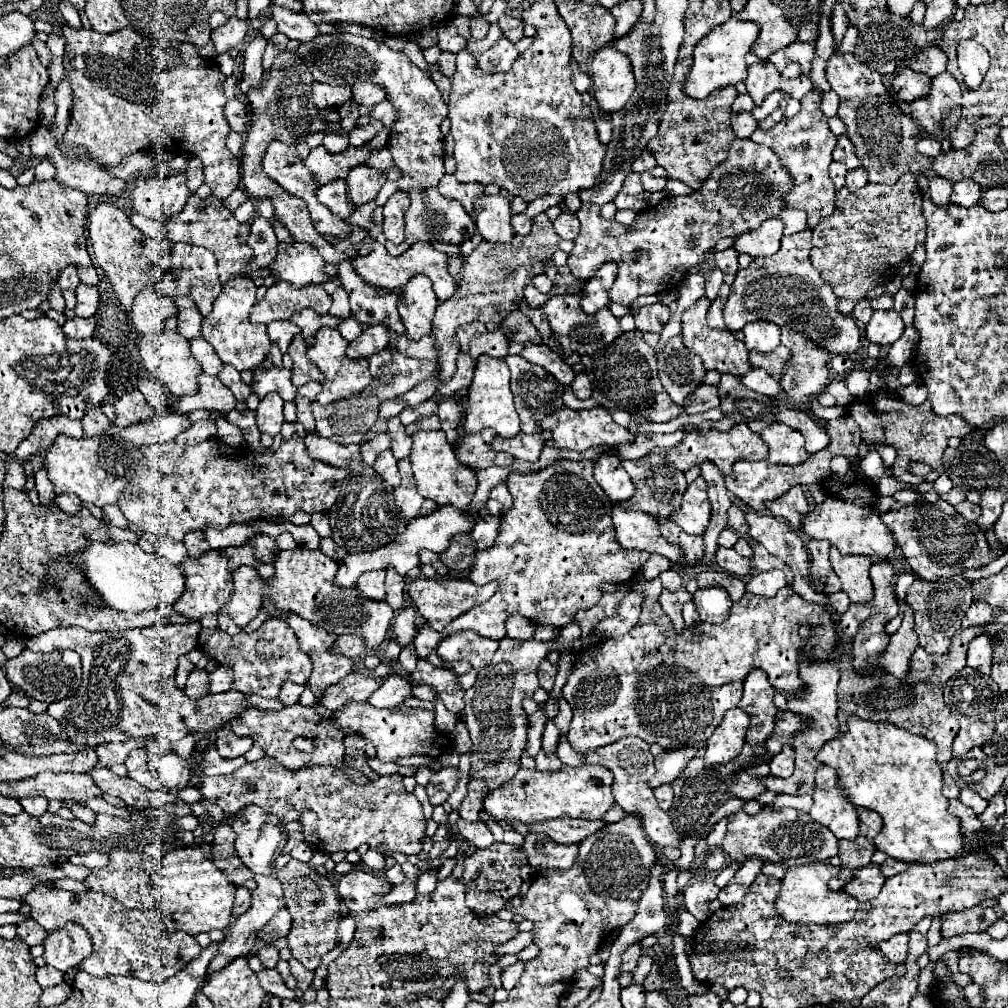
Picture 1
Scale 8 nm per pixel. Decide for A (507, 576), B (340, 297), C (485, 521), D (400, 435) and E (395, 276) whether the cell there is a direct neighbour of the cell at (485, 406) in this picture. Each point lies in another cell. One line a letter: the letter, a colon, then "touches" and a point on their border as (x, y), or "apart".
A: apart
B: apart
C: apart
D: apart
E: apart

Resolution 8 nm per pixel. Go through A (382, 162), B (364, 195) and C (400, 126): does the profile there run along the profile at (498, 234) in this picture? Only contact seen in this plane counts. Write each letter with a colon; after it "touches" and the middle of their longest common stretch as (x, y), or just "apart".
A: apart
B: apart
C: touches (474, 225)

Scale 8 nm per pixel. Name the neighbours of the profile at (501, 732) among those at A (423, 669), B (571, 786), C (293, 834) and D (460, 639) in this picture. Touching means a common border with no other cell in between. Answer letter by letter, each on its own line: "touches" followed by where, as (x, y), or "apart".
A: touches (463, 701)
B: touches (506, 782)
C: apart
D: touches (492, 657)

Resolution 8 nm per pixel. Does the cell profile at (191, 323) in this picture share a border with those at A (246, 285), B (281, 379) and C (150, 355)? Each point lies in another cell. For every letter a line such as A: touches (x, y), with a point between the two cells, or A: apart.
A: touches (200, 325)
B: apart
C: touches (179, 331)

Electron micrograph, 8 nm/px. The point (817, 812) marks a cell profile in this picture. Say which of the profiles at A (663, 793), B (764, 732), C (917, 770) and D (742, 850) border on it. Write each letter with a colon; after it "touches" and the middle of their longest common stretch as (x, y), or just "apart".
A: apart
B: apart
C: touches (839, 783)
D: touches (823, 825)

